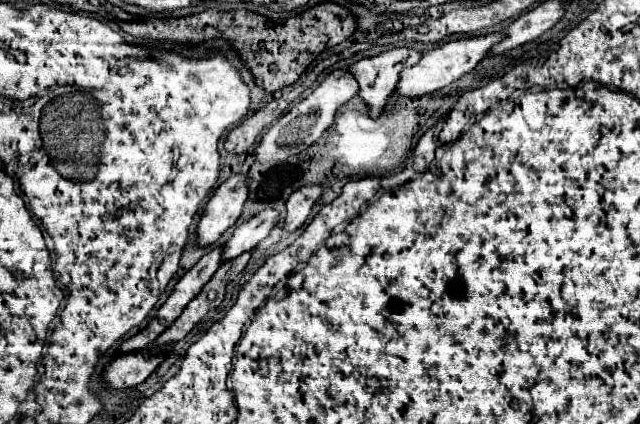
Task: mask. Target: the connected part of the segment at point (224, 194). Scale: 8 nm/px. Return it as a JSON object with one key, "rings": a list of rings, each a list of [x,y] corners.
{"rings":[[[236,173],[214,191],[214,197],[208,201],[196,231],[196,243],[200,247],[218,241],[222,233],[238,221],[246,203],[246,181],[248,177],[244,173]]]}

